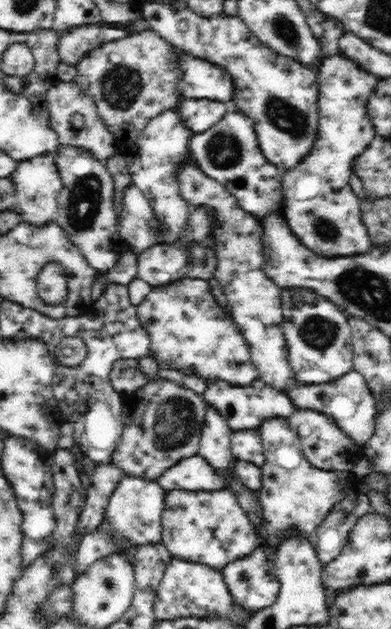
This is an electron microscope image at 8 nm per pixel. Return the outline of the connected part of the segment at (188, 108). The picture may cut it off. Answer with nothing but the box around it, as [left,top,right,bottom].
[176,98,229,132]

